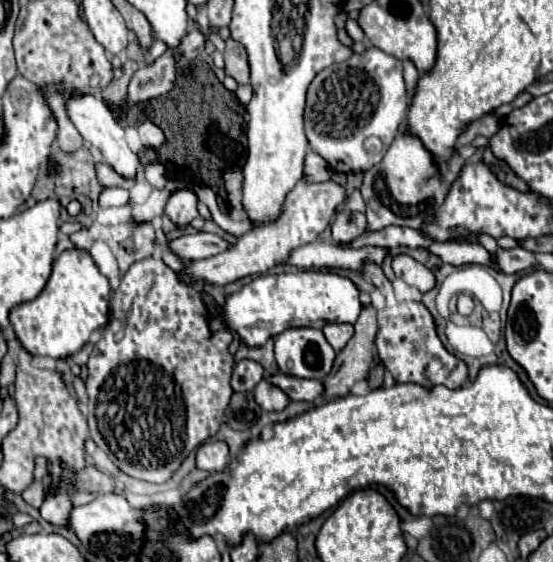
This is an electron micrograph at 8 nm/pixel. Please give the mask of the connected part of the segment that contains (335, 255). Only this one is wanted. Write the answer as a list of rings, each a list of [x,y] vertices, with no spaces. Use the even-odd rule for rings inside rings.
[[[315,241],[311,245],[293,249],[285,265],[293,265],[301,269],[351,269],[351,271],[362,272],[365,263],[381,265],[387,255],[389,255],[389,249],[385,247],[365,245],[361,249],[353,249],[353,247],[341,247],[335,243]]]

